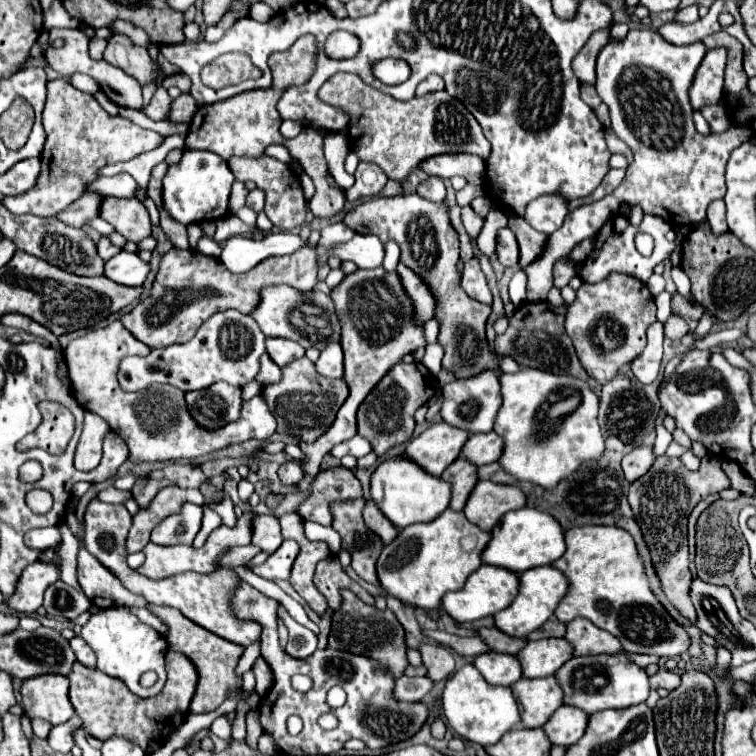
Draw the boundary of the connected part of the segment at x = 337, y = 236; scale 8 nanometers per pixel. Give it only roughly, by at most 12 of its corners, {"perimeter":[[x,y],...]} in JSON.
{"perimeter":[[341,222],[321,230],[317,244],[319,278],[329,274],[327,250],[355,236]]}

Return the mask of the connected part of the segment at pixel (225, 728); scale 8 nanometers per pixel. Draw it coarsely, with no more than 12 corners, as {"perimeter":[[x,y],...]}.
{"perimeter":[[219,716],[211,732],[219,738],[231,738],[231,722]]}

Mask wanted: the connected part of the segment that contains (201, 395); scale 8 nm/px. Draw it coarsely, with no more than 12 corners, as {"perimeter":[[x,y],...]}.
{"perimeter":[[217,382],[187,392],[201,426],[215,430],[237,420],[239,386]]}

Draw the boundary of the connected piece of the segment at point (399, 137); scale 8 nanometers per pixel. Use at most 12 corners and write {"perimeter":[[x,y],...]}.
{"perimeter":[[353,74],[321,86],[351,148],[403,180],[435,154],[485,158],[479,122],[445,90],[401,102]]}

